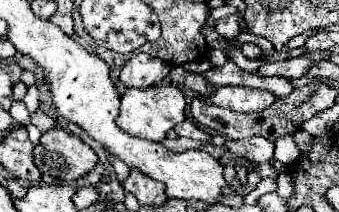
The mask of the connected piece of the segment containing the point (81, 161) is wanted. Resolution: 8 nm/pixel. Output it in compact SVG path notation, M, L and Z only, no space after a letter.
M54 128L42 134L40 144L34 148L34 164L42 174L72 182L88 174L98 162L94 150L78 136Z

